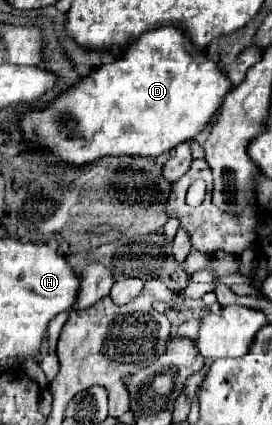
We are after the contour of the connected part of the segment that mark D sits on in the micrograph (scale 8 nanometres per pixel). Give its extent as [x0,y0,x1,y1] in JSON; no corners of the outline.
[19,27,231,165]

